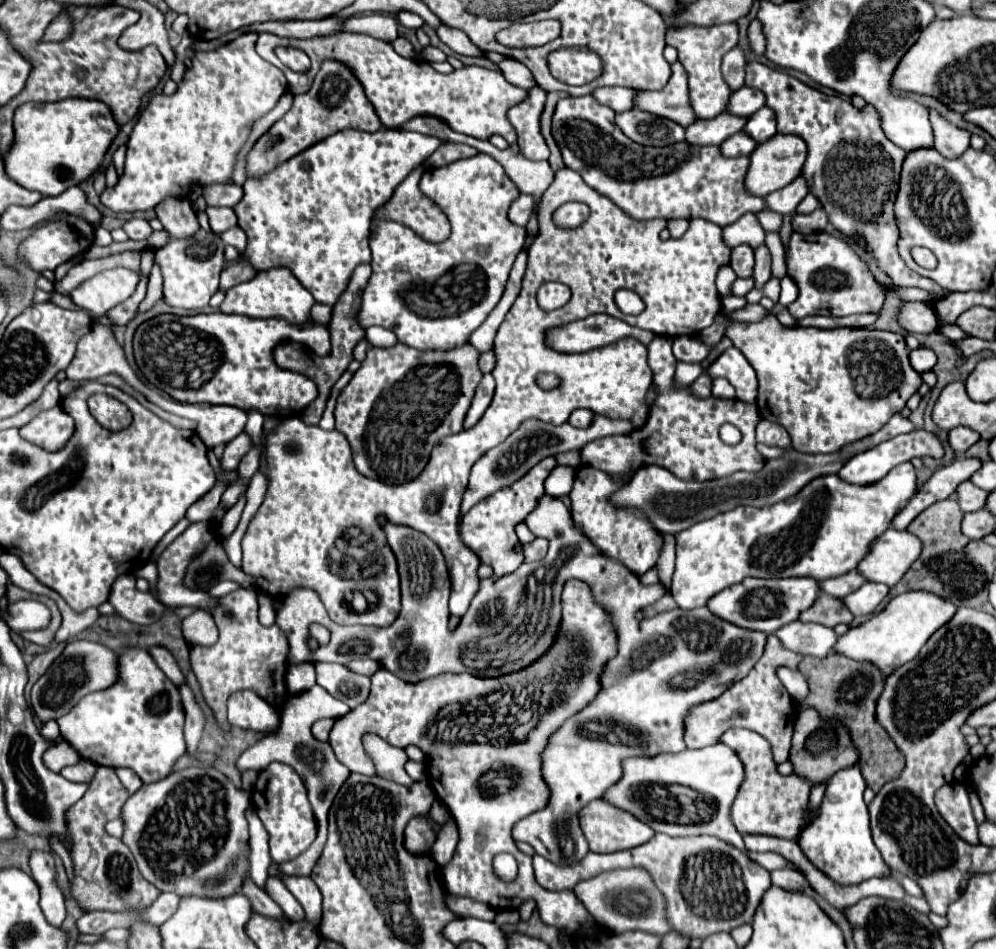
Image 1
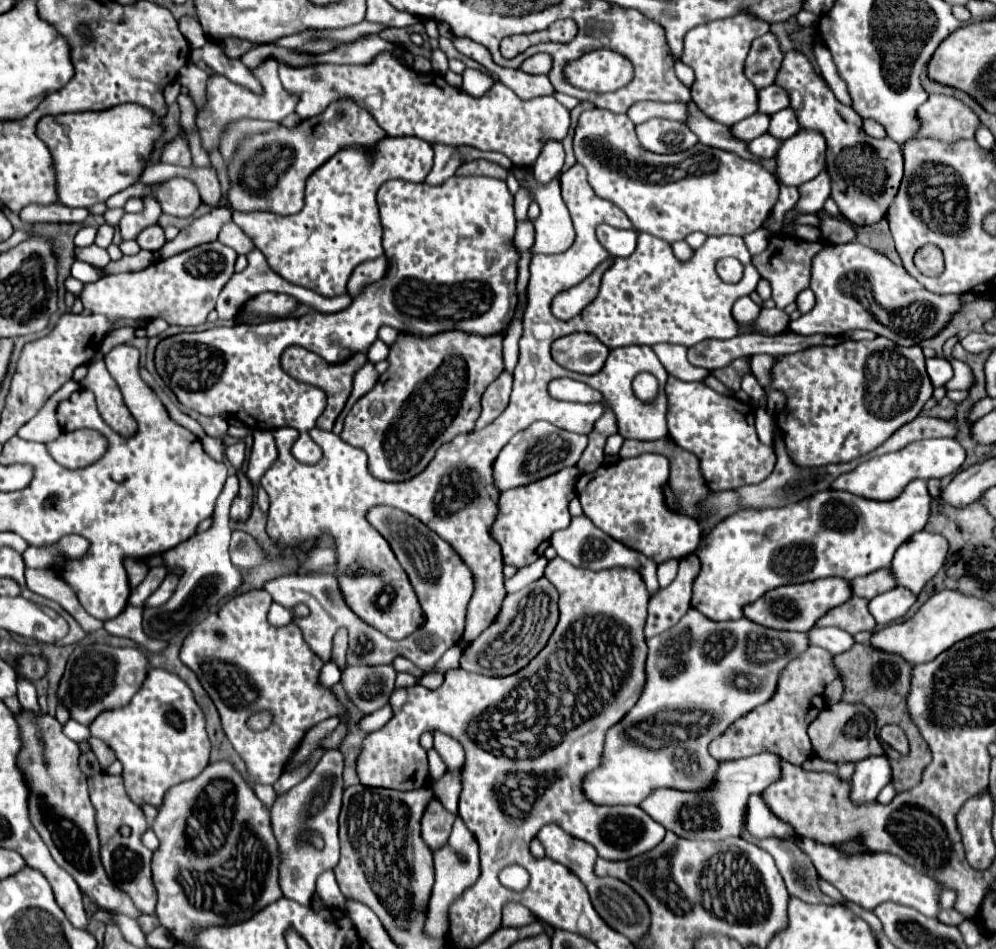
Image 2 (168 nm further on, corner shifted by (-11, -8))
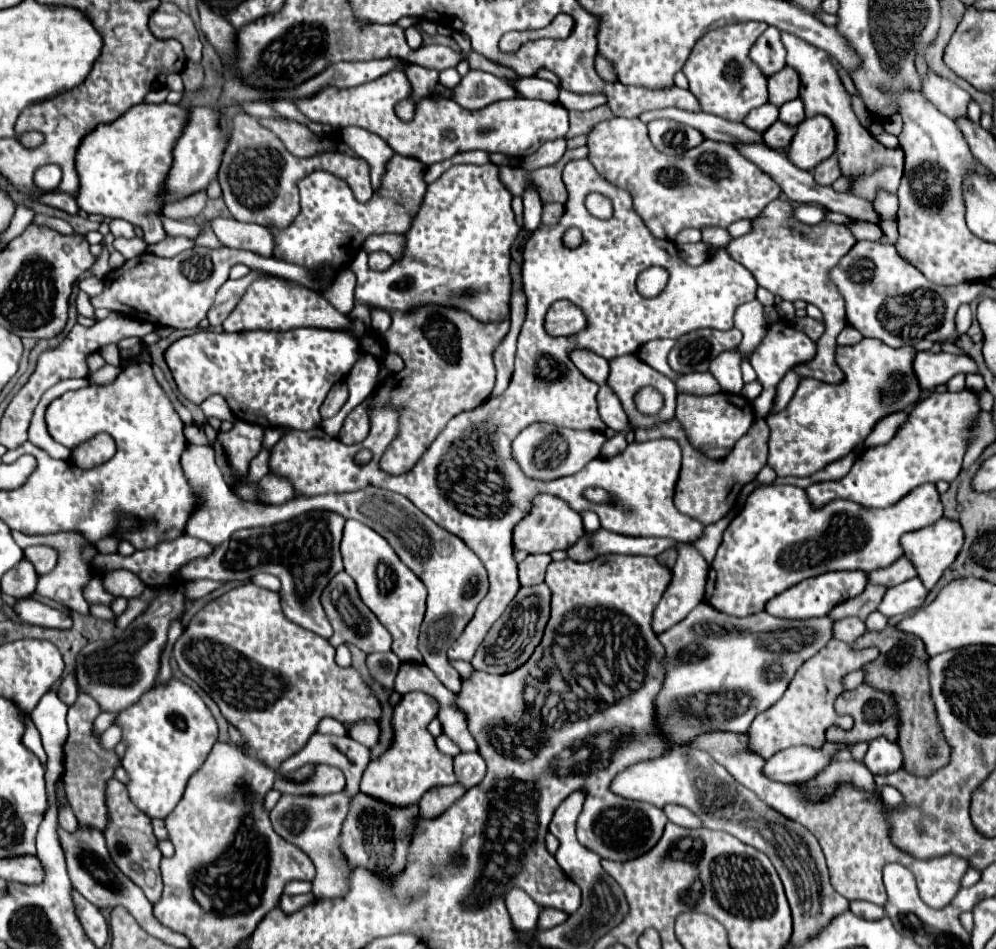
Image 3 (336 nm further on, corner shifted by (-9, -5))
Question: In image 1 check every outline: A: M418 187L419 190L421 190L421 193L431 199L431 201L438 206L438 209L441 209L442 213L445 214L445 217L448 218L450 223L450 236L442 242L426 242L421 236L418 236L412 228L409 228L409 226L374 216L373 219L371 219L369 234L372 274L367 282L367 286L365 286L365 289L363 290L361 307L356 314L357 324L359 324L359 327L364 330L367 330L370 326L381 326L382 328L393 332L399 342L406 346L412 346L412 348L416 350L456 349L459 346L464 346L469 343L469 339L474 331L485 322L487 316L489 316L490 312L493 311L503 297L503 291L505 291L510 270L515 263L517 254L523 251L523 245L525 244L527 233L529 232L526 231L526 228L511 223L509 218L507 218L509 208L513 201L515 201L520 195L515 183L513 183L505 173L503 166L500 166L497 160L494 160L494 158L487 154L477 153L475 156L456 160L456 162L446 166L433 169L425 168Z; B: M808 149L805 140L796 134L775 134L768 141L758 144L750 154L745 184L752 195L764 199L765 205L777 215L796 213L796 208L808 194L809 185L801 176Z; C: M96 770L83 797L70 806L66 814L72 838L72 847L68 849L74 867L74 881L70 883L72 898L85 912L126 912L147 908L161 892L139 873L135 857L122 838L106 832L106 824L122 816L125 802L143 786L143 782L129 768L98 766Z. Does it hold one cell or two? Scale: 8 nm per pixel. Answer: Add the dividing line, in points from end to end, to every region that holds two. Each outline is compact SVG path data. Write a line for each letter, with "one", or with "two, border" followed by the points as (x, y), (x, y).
A: one
B: two, border (800, 175), (784, 186), (768, 193), (763, 198)
C: two, border (115, 769), (114, 772), (120, 783), (130, 794)

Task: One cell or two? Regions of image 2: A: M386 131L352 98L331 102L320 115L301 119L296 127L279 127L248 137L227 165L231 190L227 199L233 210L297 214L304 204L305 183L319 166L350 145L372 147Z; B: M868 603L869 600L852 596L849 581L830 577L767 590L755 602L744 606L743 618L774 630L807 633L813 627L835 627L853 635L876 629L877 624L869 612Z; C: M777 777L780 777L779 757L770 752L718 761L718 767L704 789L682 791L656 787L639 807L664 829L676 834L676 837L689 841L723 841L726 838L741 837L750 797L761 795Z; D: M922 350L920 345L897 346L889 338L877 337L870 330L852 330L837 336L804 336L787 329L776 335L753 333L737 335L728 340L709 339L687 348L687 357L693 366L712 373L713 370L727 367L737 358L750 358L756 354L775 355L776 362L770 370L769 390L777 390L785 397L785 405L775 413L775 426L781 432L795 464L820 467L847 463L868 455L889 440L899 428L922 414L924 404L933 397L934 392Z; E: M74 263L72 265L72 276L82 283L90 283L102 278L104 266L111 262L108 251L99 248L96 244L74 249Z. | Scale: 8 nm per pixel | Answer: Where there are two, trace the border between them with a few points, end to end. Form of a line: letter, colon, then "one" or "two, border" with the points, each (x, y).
A: one
B: two, border (852, 596), (839, 605), (831, 607), (814, 624), (815, 626)
C: one
D: two, border (877, 337), (848, 339), (834, 345), (810, 345), (792, 353), (781, 353), (776, 356)
E: two, border (75, 260), (87, 261), (102, 269)

